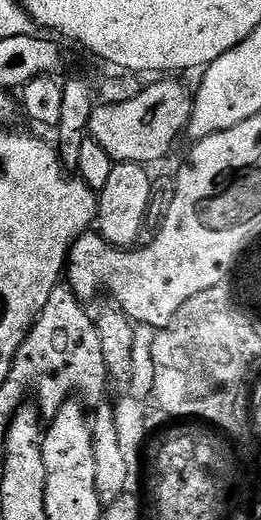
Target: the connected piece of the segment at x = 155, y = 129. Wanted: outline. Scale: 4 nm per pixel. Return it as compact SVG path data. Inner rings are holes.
M165 76L162 82L153 82L146 85L139 92L139 96L131 96L131 100L126 100L123 104L100 104L94 105L91 112L88 137L95 140L95 144L99 144L99 148L103 148L103 152L107 152L107 156L111 156L113 163L118 162L140 162L142 164L150 164L149 162L157 162L160 158L165 158L169 154L169 149L177 142L180 134L184 135L189 128L189 122L193 118L193 97L194 91L189 90L181 82L176 82L176 77Z

